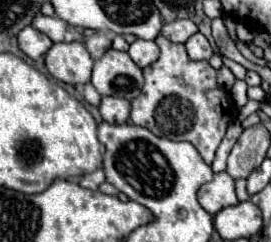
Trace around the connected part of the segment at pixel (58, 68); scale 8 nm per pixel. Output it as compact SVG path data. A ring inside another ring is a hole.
M55 43L45 55L45 63L57 81L75 87L91 81L93 59L83 43Z

